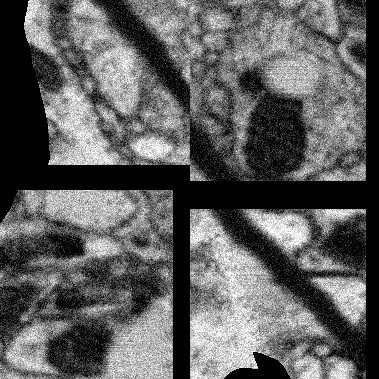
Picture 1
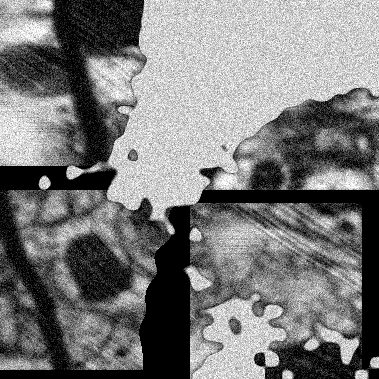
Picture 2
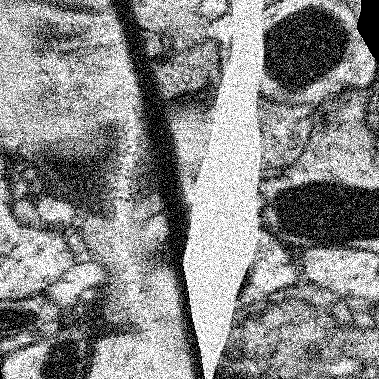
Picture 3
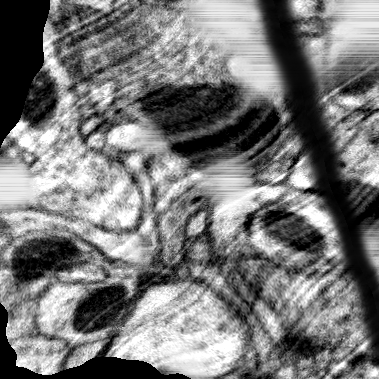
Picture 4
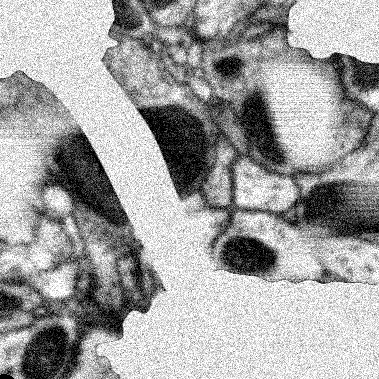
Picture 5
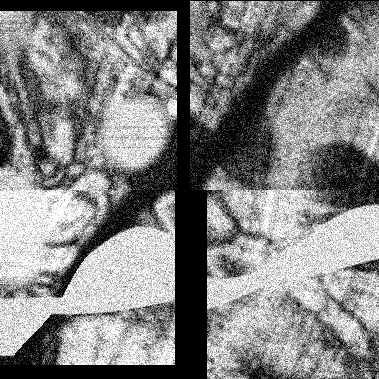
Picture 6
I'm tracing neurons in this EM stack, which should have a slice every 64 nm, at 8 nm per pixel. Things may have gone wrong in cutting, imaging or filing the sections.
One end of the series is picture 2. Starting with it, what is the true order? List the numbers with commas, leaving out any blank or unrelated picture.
2, 3, 5, 4, 6, 1

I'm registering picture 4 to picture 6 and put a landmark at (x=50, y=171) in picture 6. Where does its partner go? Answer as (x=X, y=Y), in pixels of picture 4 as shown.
(x=90, y=117)

